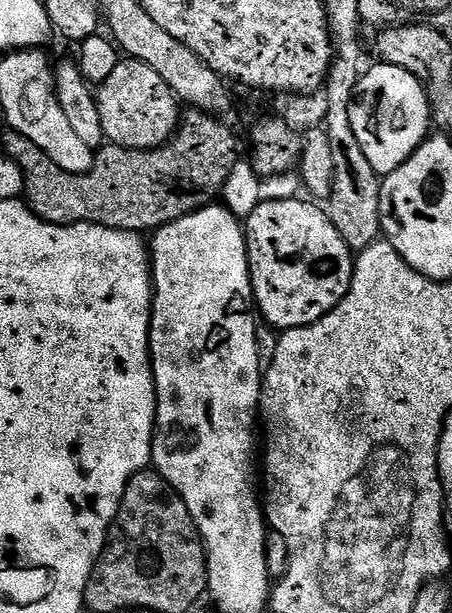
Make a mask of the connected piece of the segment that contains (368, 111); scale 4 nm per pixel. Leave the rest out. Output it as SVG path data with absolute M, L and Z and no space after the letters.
M379 63L377 67L360 78L350 104L350 113L352 130L364 155L368 157L368 162L372 162L372 170L384 178L396 171L422 145L431 131L432 121L426 92L415 76L395 70L389 64Z

